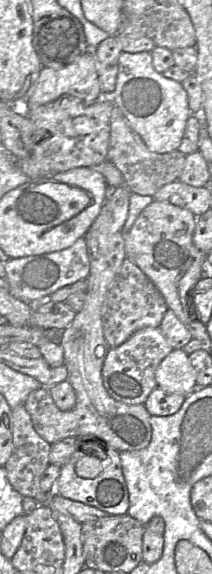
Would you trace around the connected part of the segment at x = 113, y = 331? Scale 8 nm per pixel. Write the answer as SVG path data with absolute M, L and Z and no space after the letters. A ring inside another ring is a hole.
M125 258L108 289L102 309L103 335L108 346L120 346L141 329L159 328L167 310L163 296L152 281L134 263Z

